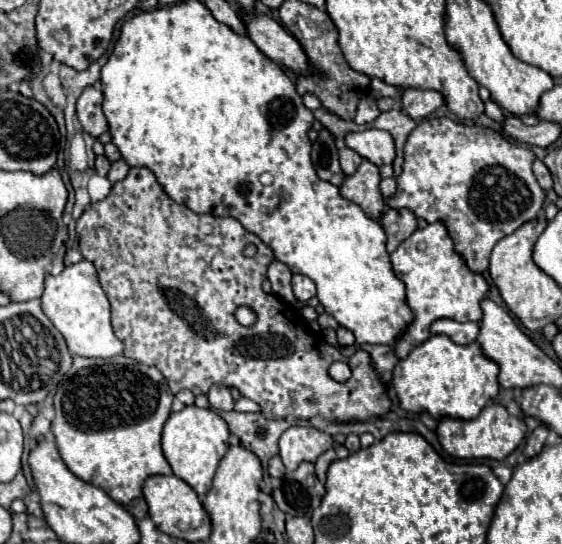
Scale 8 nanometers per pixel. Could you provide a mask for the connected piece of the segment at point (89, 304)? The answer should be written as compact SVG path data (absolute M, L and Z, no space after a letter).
M82 260L78 264L66 266L58 276L48 276L44 280L44 294L40 302L44 314L64 336L72 356L112 358L122 354L124 344L114 336L110 324L110 304L98 282L98 274L92 262Z

